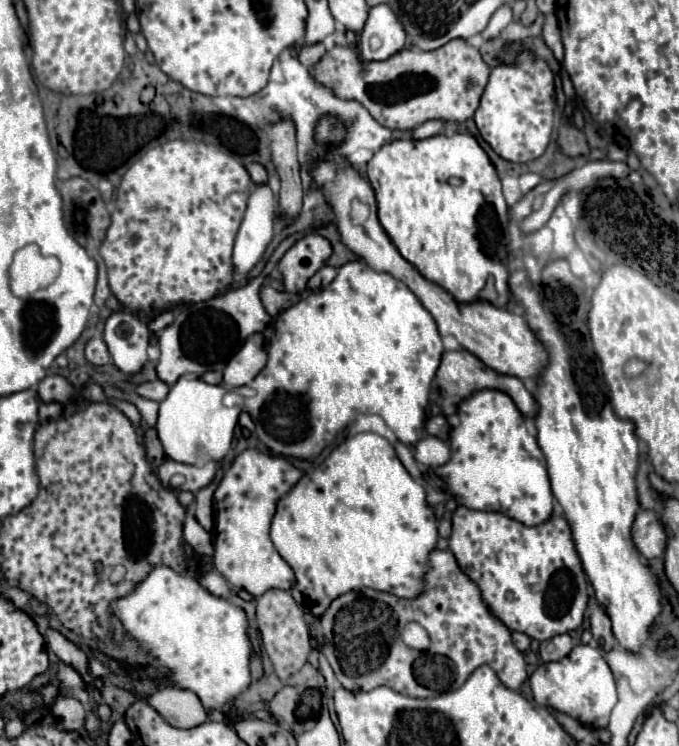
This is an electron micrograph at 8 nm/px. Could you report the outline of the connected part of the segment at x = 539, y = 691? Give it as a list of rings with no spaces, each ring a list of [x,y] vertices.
[[[575,645],[571,653],[559,661],[543,663],[529,677],[535,705],[553,707],[555,711],[567,713],[589,729],[605,729],[609,723],[611,709],[617,703],[617,689],[613,673],[599,649],[593,645]]]

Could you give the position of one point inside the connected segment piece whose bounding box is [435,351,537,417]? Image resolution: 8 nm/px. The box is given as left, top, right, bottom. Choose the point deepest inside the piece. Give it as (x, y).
(460, 374)

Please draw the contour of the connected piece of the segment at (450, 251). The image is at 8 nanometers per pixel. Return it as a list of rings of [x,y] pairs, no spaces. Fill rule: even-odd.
[[[455,133],[453,137],[435,135],[421,141],[391,141],[373,155],[367,165],[367,177],[371,187],[375,189],[377,215],[385,233],[389,235],[401,257],[407,259],[427,281],[443,287],[457,303],[471,303],[477,301],[487,277],[493,275],[495,291],[499,291],[499,299],[495,301],[495,305],[507,305],[511,297],[507,269],[509,209],[503,199],[497,171],[475,137],[467,133]]]

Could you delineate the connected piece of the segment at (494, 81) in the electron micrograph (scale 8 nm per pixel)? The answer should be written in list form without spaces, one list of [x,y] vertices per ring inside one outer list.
[[[523,51],[513,65],[499,65],[491,71],[489,83],[481,95],[481,105],[475,111],[479,135],[491,149],[517,163],[527,163],[543,155],[553,131],[553,73],[549,65],[533,53]]]

